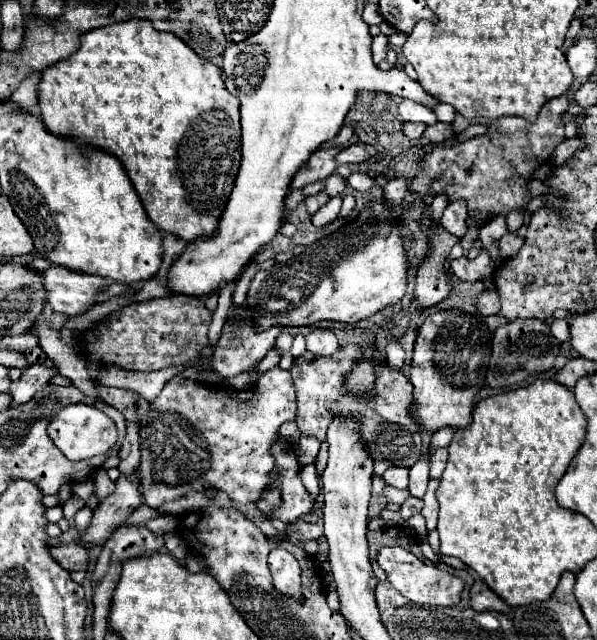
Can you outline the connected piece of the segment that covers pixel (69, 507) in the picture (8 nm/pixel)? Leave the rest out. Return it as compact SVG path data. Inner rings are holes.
M72 495L72 497L62 505L62 509L64 509L64 517L66 517L66 519L72 519L72 517L76 515L76 511L82 509L82 507L84 507L84 501L82 501L78 495Z

